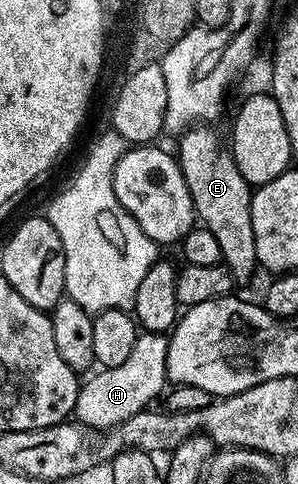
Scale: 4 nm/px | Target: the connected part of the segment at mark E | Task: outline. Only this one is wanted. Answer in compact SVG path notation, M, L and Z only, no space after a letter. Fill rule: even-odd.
M196 126L182 133L178 137L177 159L185 182L189 186L189 194L193 198L198 223L207 228L209 234L213 234L213 238L217 238L217 243L221 246L223 264L233 274L236 285L243 286L249 283L254 278L255 271L260 271L261 268L257 254L257 242L253 238L253 218L251 217L253 188L245 182L245 178L241 178L241 170L237 170L237 162L225 147L224 137L222 140L211 128L214 127Z

